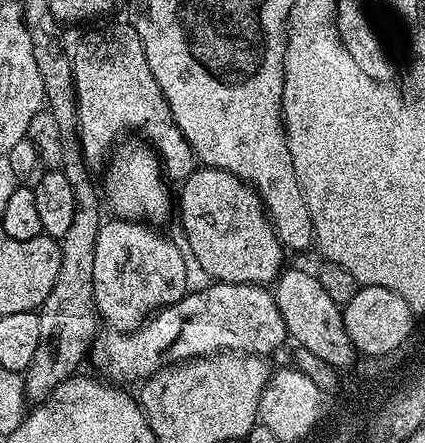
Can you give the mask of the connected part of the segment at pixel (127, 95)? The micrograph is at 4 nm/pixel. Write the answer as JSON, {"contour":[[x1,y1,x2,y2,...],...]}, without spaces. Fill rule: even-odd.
{"contour":[[107,26,104,30,85,35,83,43,73,51,71,64,76,88,79,138,88,167,102,167,108,161,119,130,140,130,158,154,166,177,172,183,181,184,195,171,197,159,193,148,189,140,185,140,155,82,143,41,134,26]]}

